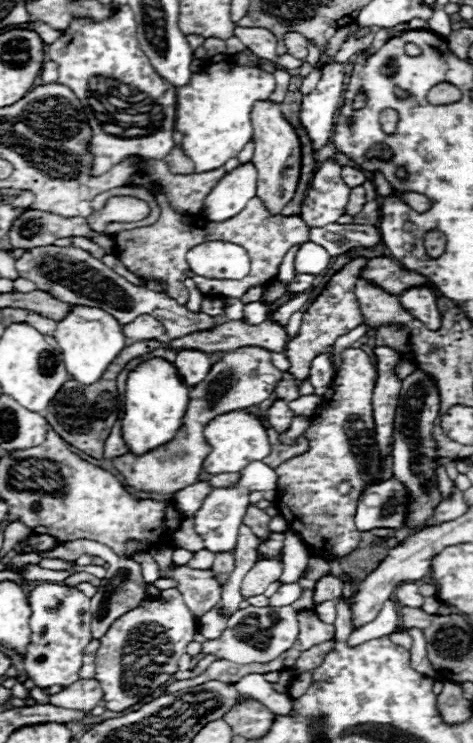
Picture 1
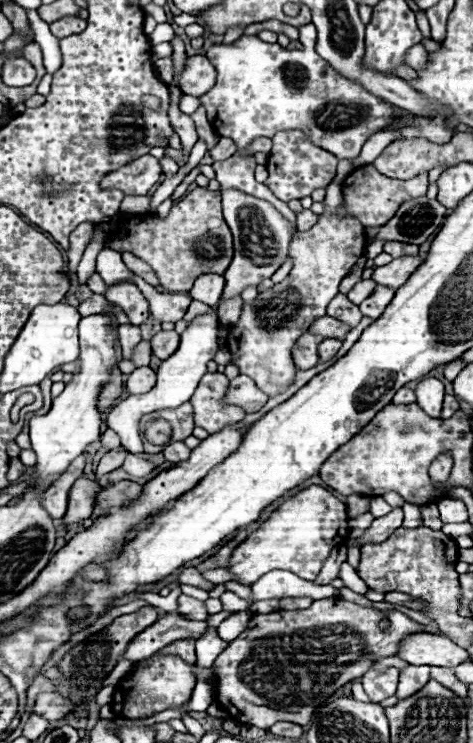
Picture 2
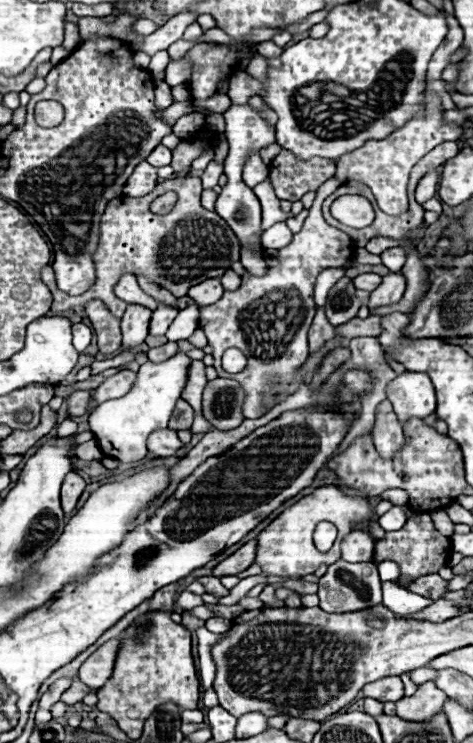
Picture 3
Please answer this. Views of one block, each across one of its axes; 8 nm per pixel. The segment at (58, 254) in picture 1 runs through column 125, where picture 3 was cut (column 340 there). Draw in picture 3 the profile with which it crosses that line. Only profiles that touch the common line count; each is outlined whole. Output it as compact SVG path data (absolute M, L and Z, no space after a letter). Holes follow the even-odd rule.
M342 276L330 290L326 300L326 316L334 326L346 324L348 320L356 318L358 310L362 306L362 300L356 296L356 288L352 284L352 278Z

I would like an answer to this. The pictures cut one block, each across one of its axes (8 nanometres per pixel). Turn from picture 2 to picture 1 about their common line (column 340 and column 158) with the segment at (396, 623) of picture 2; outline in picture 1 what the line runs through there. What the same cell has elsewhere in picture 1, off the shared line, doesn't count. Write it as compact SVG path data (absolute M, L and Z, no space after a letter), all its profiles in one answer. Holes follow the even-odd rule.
M176 588L164 590L158 600L146 600L146 604L120 616L112 624L112 630L108 630L104 638L100 638L100 650L96 654L96 680L104 690L106 708L114 712L126 710L136 702L140 702L144 696L152 694L162 684L166 684L178 670L178 658L186 652L186 646L194 640L192 638L194 632L196 632L196 620L192 612L186 608L182 594Z

